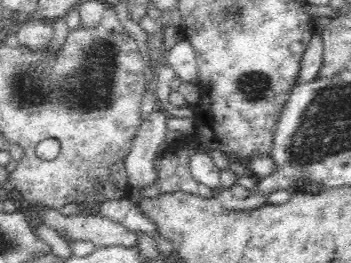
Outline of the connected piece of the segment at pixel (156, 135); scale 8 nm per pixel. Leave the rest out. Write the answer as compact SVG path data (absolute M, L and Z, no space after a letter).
M157 99L154 111L150 113L148 119L144 118L142 121L125 159L128 184L130 187L137 188L138 191L154 185L158 179L155 161L160 144L164 141L165 133L168 130L166 123L166 111L160 100Z

